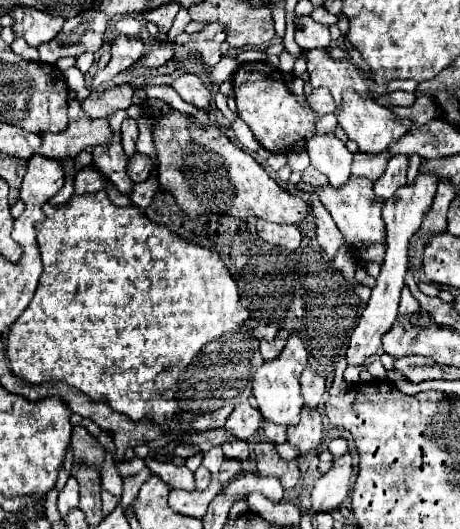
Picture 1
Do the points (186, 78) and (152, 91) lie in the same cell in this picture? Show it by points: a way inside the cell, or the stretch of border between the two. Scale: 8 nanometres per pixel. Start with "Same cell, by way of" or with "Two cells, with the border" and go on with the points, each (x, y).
Two cells, with the border (170, 85), (177, 91), (183, 101), (191, 103), (201, 110), (208, 111)

